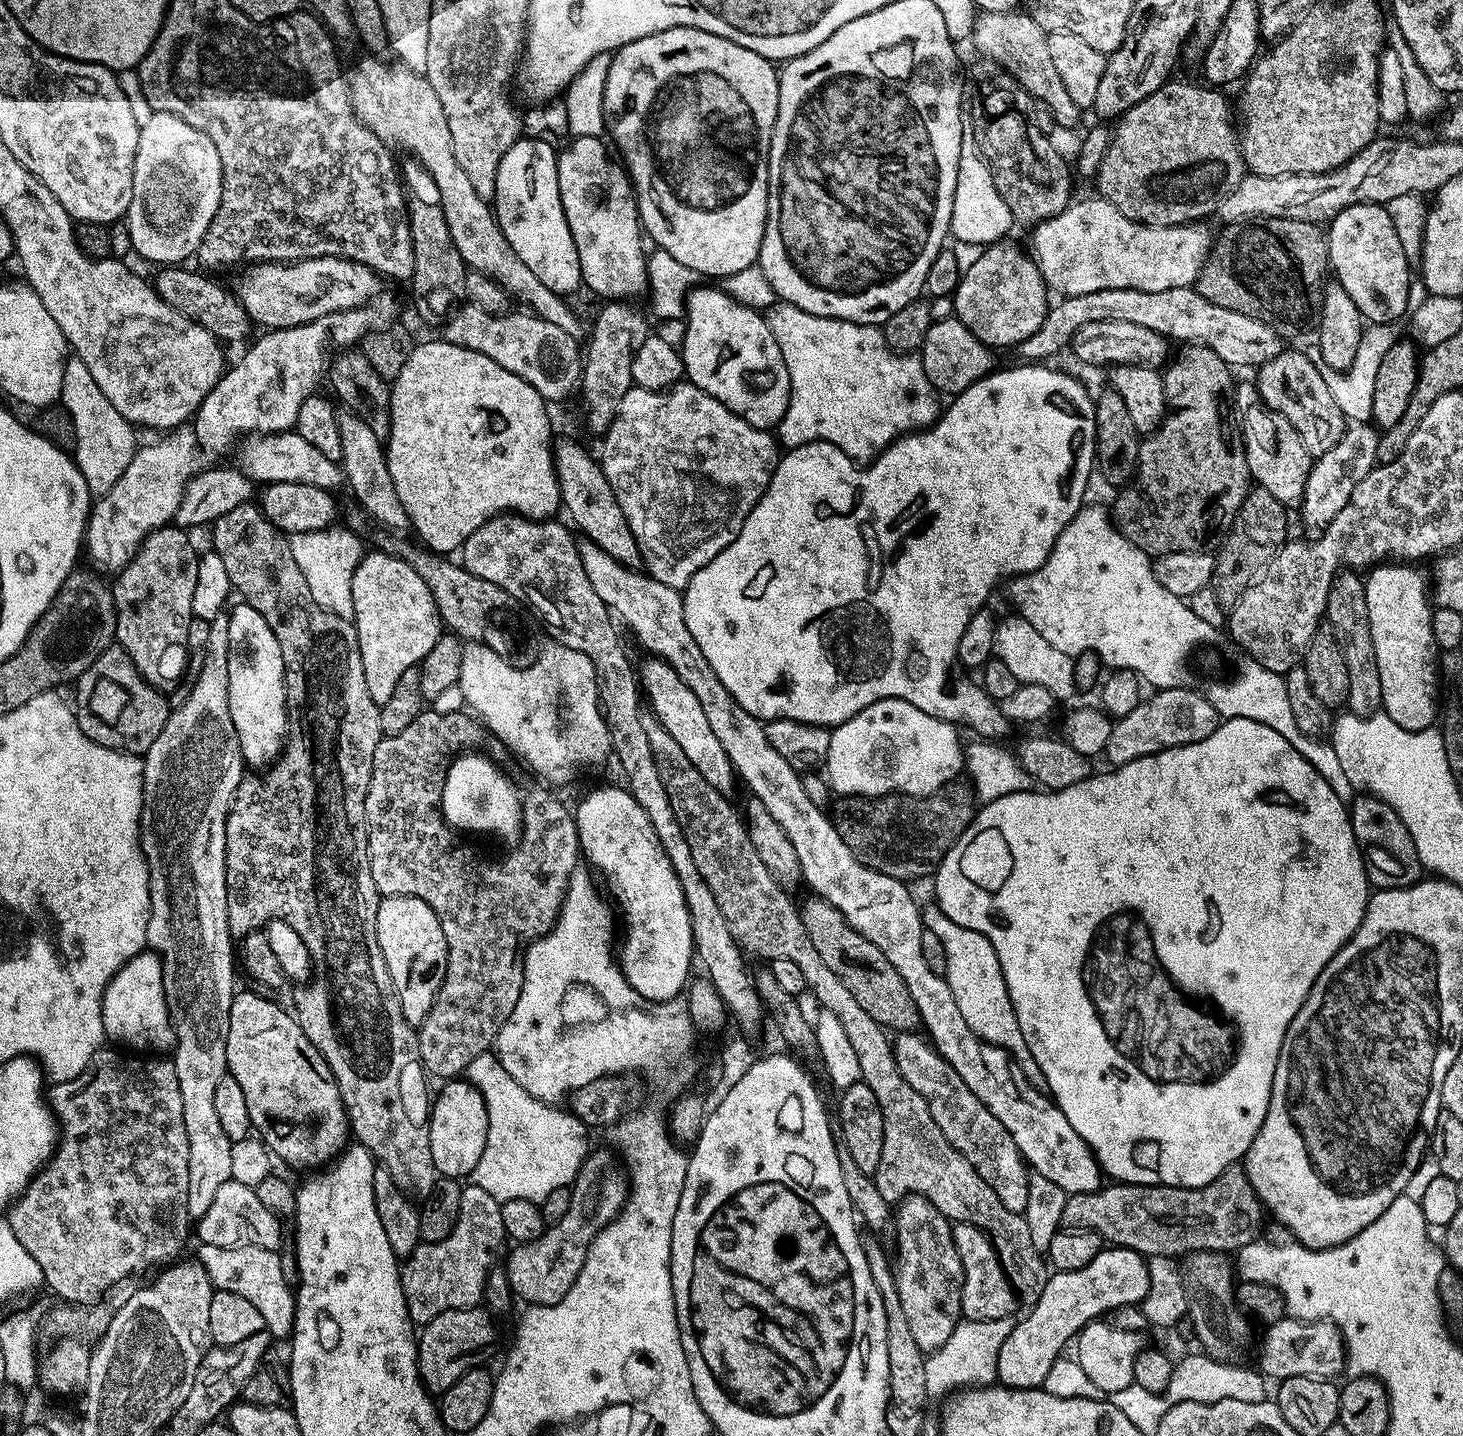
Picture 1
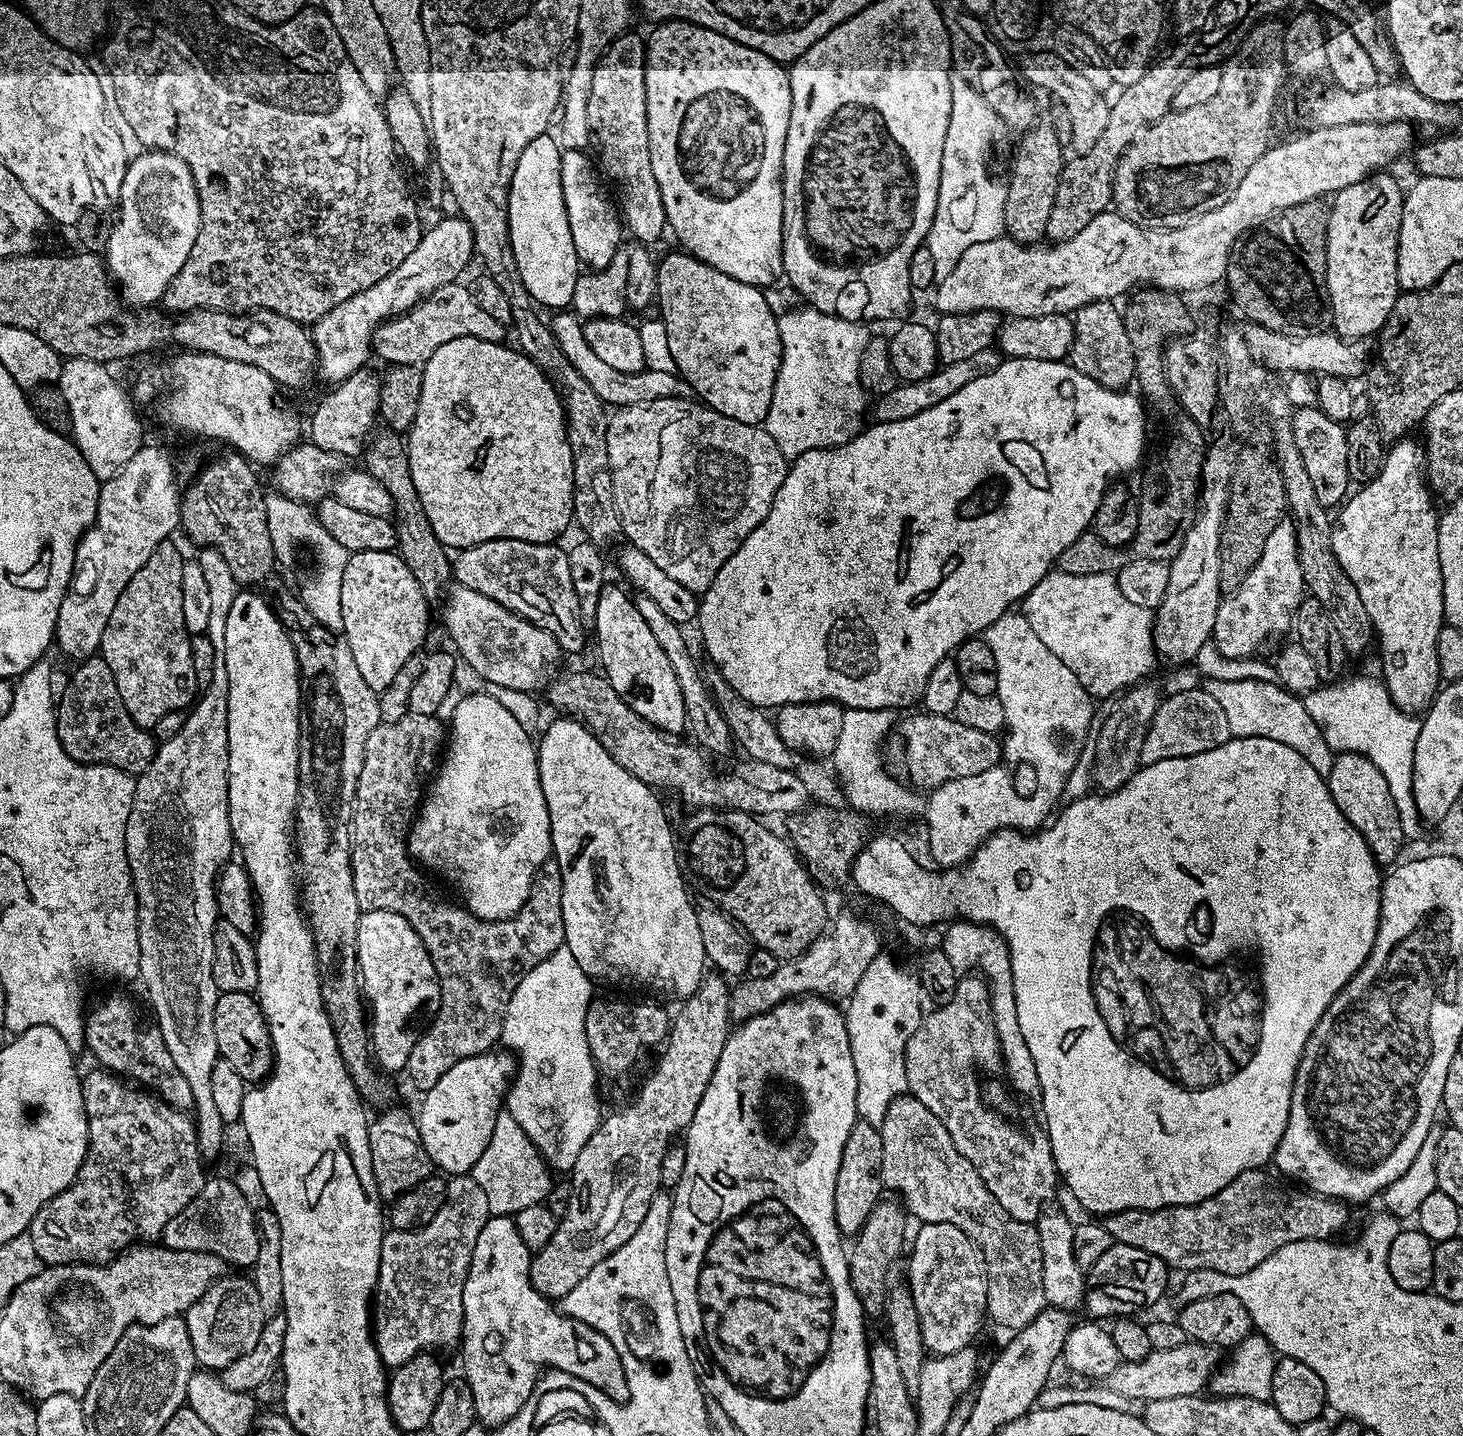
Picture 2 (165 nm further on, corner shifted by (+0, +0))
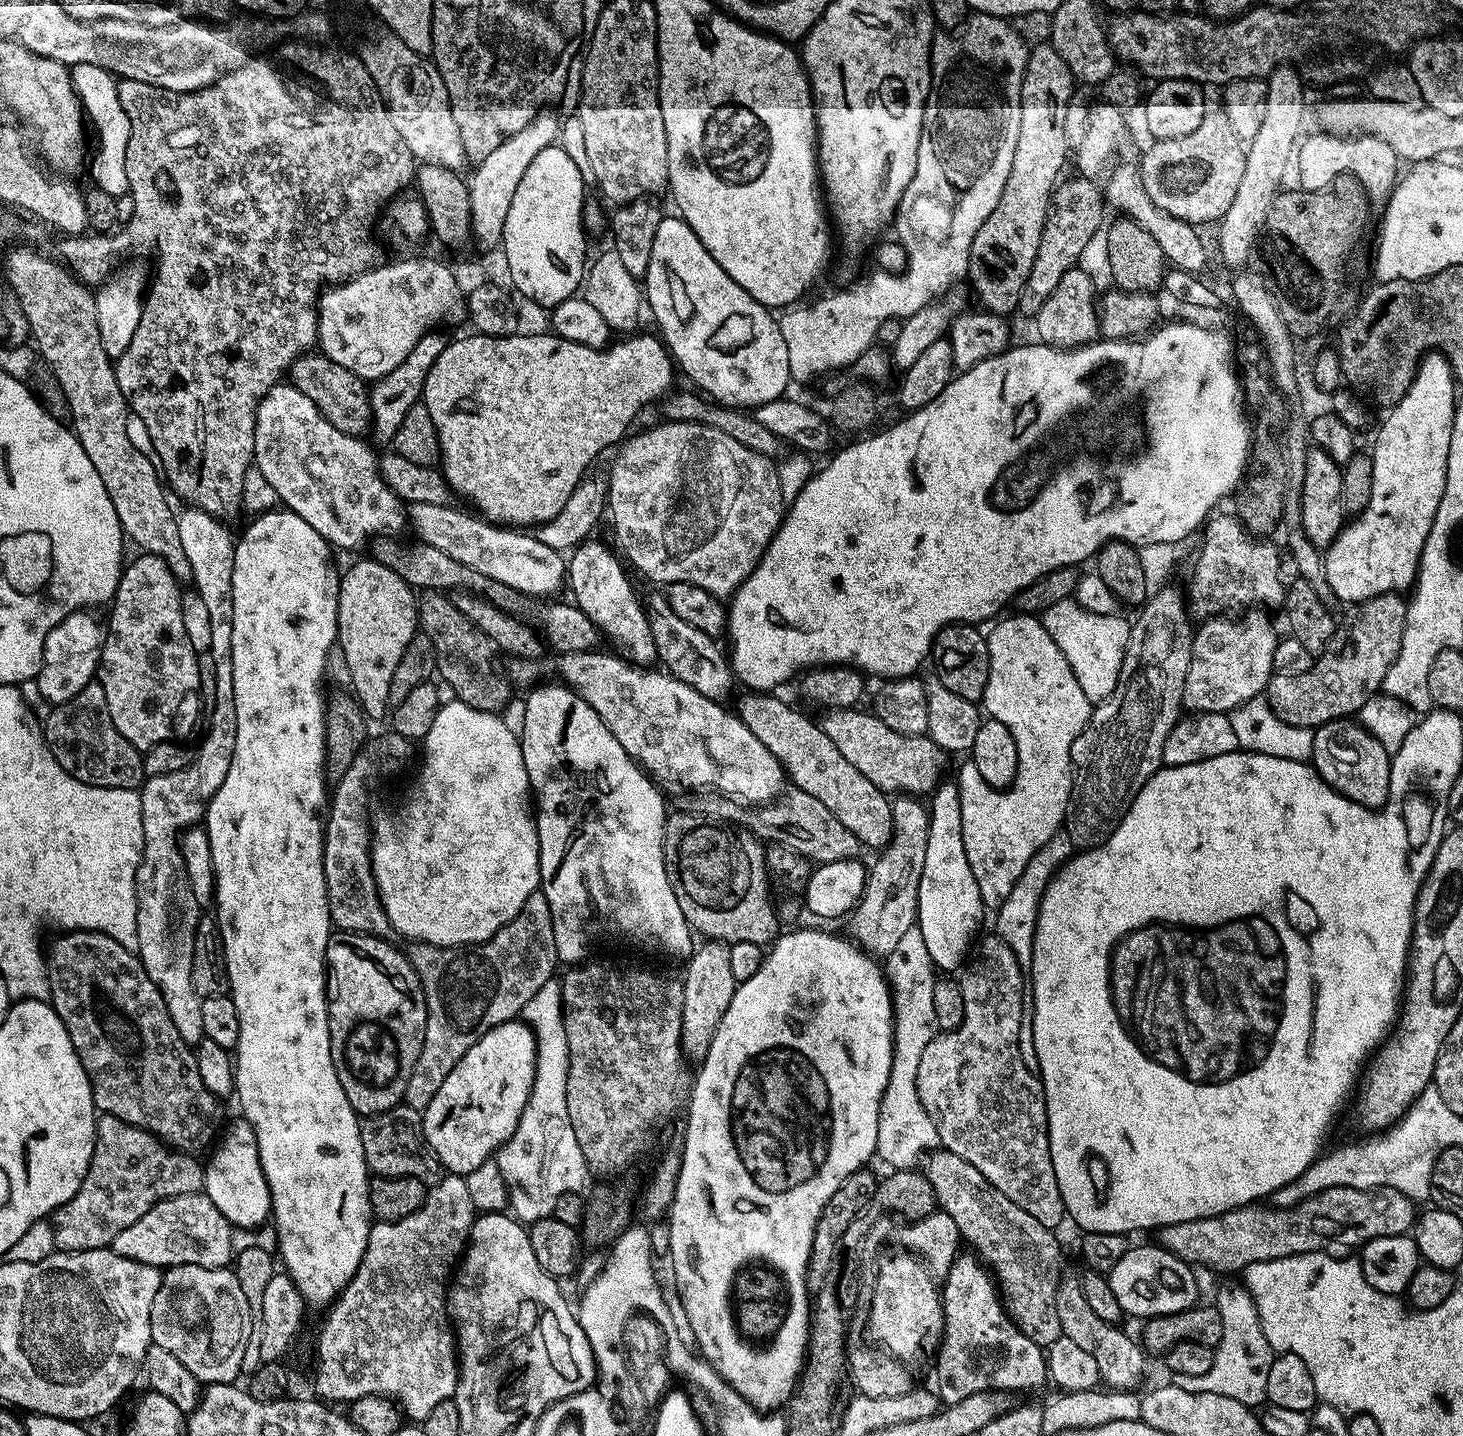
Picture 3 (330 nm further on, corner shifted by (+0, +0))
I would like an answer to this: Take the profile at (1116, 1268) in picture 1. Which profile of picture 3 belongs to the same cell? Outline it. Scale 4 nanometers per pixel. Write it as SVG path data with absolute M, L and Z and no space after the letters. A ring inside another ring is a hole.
M1155 1243L1144 1244L1141 1248L1129 1247L1122 1258L1118 1258L1118 1266L1114 1266L1106 1277L1114 1297L1118 1298L1121 1310L1129 1317L1165 1316L1178 1314L1187 1308L1195 1308L1198 1303L1200 1288L1196 1285L1193 1265L1179 1260L1174 1253L1157 1246Z

